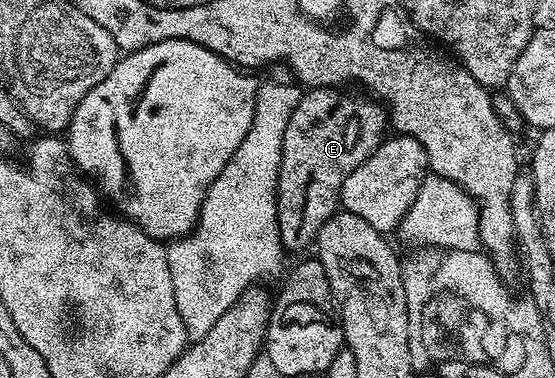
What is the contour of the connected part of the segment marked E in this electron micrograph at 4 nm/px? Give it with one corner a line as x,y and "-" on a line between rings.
314,87
306,90
302,94
301,100
295,107
295,111
291,113
290,121
287,124
286,133
283,134
282,145
282,163
278,171
277,181
277,207
278,207
278,227
279,237
281,238
281,246
286,252
289,251
305,251
314,246
317,242
317,234
319,229
323,227
325,222
333,215
337,214
341,201
341,186
343,181
347,181
347,177
351,177
351,173
355,173
355,169
359,169
359,165
363,165
363,161
367,161
367,157
371,157
371,153
375,153
375,149
383,142
387,135
387,112
378,100
370,97
368,94
352,95
352,90
338,89
335,87

